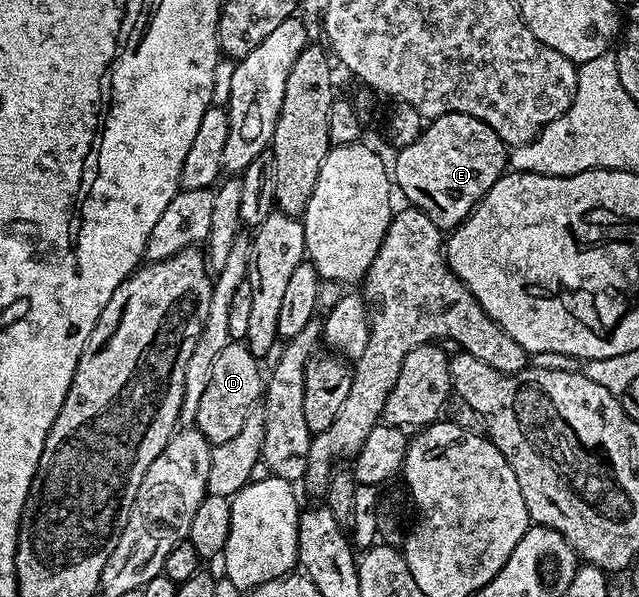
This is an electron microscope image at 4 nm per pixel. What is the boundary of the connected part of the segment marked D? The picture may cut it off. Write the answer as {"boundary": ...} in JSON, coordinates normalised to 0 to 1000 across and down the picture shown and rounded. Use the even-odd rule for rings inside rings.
{"boundary":[[[362,573],[349,580],[343,600],[336,600],[336,613],[330,613],[330,633],[324,633],[324,653],[318,658],[316,670],[311,672],[311,693],[305,715],[327,735],[329,745],[362,740],[374,720],[387,707],[387,693],[393,693],[404,682],[412,663],[412,616],[405,611],[404,598],[393,593],[393,586],[380,573]]]}

